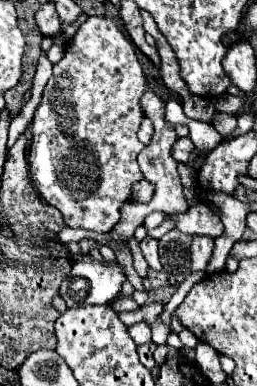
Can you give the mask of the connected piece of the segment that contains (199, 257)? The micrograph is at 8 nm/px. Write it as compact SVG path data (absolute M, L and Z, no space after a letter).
M192 236L190 244L190 254L192 254L192 270L206 270L214 250L214 238L210 236Z

